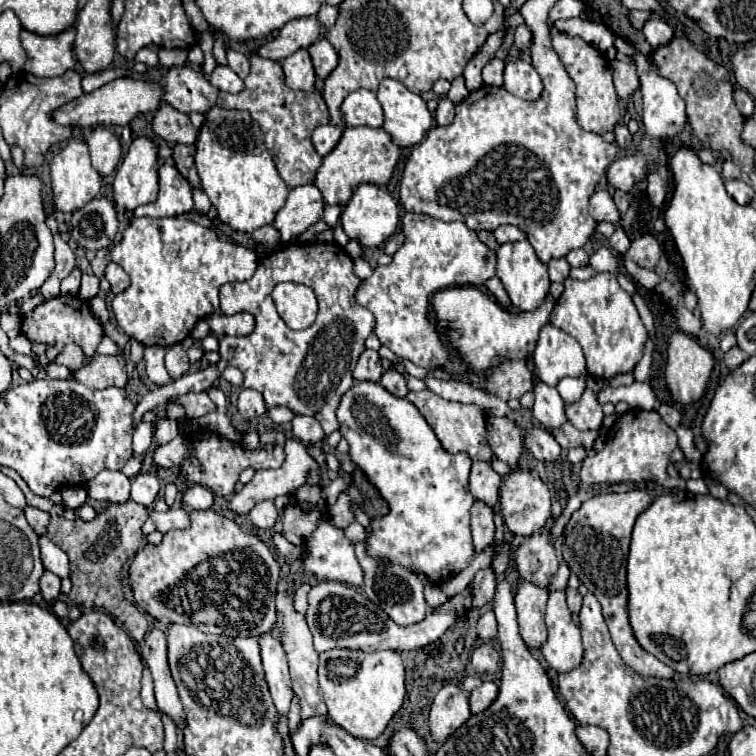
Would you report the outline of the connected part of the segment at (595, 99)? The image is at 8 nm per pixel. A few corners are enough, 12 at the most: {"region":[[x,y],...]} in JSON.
{"region":[[552,30],[576,82],[576,120],[604,134],[620,120],[608,58]]}

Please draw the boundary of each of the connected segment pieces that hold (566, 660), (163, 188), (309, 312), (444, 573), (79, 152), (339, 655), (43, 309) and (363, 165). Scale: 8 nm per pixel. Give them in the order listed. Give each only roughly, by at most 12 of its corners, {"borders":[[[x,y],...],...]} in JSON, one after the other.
{"borders":[[[550,592],[548,642],[540,648],[558,672],[582,662],[580,628],[566,592]],[[174,164],[160,166],[160,194],[132,216],[192,212],[192,186]],[[282,282],[272,298],[292,330],[308,328],[316,318],[312,288]],[[378,382],[340,402],[390,508],[368,556],[436,586],[476,556],[466,452]],[[70,140],[50,162],[52,198],[76,212],[102,178],[86,142]],[[394,650],[320,654],[330,720],[374,740],[404,702]],[[66,294],[22,318],[52,360],[68,342],[94,356],[104,336],[90,300]],[[344,128],[314,184],[328,206],[388,184],[404,148],[384,128]]]}

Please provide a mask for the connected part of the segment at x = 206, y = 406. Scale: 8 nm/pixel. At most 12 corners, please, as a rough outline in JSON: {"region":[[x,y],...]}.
{"region":[[206,392],[176,396],[184,404],[188,418],[216,410]]}

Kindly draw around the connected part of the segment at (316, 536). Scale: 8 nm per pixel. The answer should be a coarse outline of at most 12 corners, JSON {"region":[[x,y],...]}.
{"region":[[328,520],[306,540],[304,570],[364,584],[354,544]]}

